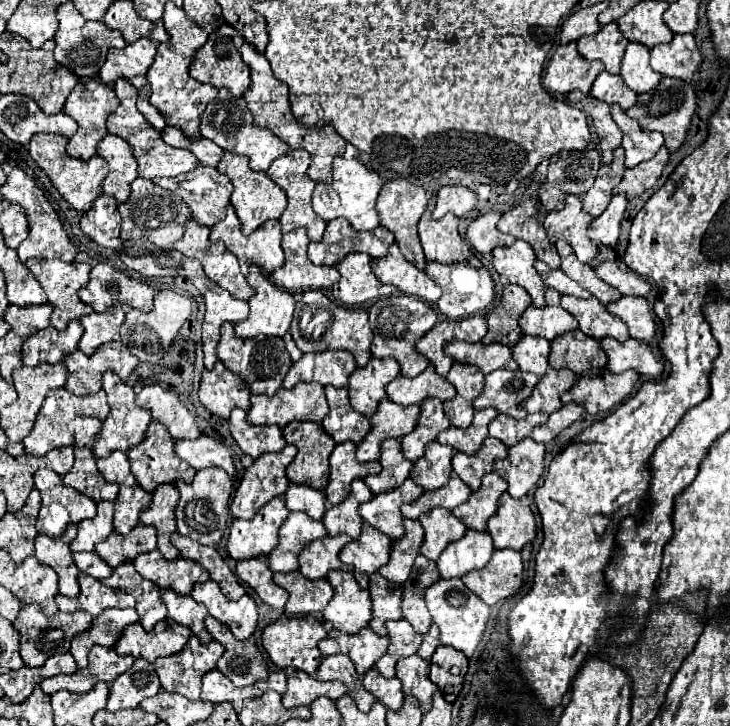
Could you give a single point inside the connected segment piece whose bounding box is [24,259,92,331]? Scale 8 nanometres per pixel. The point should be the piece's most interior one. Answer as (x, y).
(61, 281)

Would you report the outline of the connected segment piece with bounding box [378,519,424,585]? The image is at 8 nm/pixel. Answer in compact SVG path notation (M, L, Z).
M404 519L404 537L392 541L392 549L390 549L390 561L388 565L384 565L382 569L378 569L378 573L382 577L386 577L392 583L406 583L414 557L420 551L422 539L424 539L424 529L418 521L414 519Z

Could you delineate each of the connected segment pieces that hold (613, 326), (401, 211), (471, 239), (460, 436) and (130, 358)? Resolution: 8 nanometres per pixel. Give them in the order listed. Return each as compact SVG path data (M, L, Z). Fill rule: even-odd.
M562 295L562 307L568 313L572 313L580 329L594 339L602 337L614 337L616 341L628 339L628 327L624 325L624 321L608 313L606 307L596 297L578 299L572 295Z
M406 179L388 181L382 187L382 191L378 195L378 201L376 201L376 211L378 211L378 217L380 217L380 225L384 225L388 231L394 233L400 251L404 253L404 257L410 257L410 261L414 261L418 265L418 269L424 269L424 265L426 265L426 259L424 259L424 253L422 253L422 243L420 243L420 237L418 237L418 231L416 231L420 215L424 213L424 209L426 209L426 191L424 191L424 187L414 185Z
M486 213L468 225L466 241L472 245L474 251L484 255L484 253L490 253L498 245L512 243L512 237L508 237L496 229L498 219L500 219L500 213Z
M480 409L474 413L474 421L466 429L450 427L438 435L438 443L452 445L456 451L472 455L480 449L482 441L488 437L488 423L498 415L496 409Z
M114 339L100 345L90 357L82 351L66 355L64 365L68 369L64 389L74 395L90 395L102 389L104 371L114 371L120 379L126 379L138 365L138 357L134 357L120 339Z

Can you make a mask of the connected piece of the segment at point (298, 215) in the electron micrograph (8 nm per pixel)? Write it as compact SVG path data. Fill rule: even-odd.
M294 149L294 151L288 151L286 155L280 155L272 165L270 169L266 171L266 175L280 187L286 191L288 195L288 207L286 211L282 213L280 217L280 225L282 225L282 233L288 233L292 229L298 229L298 227L304 227L308 231L308 237L310 241L320 241L324 231L326 231L326 221L320 219L314 211L312 211L312 205L310 205L310 195L314 191L314 181L308 177L308 165L310 165L310 155L302 149Z

